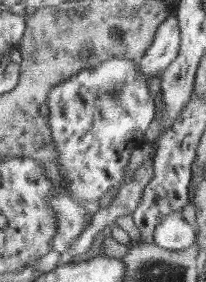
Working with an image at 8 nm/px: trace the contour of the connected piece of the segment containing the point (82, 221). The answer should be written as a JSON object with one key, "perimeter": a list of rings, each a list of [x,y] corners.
{"perimeter":[[[49,195],[49,203],[56,209],[59,218],[58,234],[51,241],[52,250],[58,253],[66,252],[72,246],[72,240],[76,242],[84,230],[88,228],[88,222],[93,222],[94,215],[90,217],[88,210],[83,208],[83,202],[72,195]]]}

